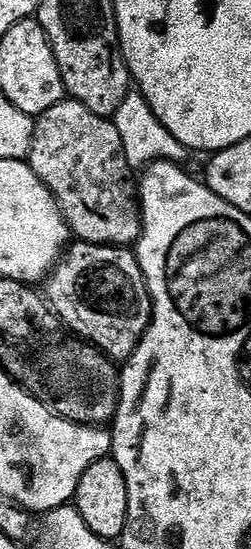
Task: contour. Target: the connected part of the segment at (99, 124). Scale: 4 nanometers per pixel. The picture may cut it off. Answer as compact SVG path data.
M70 97L64 98L62 103L53 105L53 109L35 119L31 151L26 162L31 164L37 178L51 190L51 196L57 201L76 240L112 247L138 244L139 235L143 232L143 217L137 198L137 183L131 180L133 168L129 161L125 161L125 148L121 146L121 136L111 119L97 117L97 113L85 109L85 105L76 103Z

